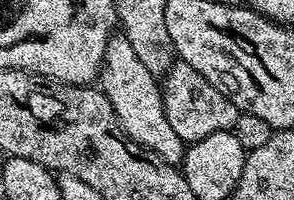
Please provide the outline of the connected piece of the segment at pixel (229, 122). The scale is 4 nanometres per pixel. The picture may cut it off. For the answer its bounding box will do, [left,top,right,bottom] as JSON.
[163,62,239,145]

